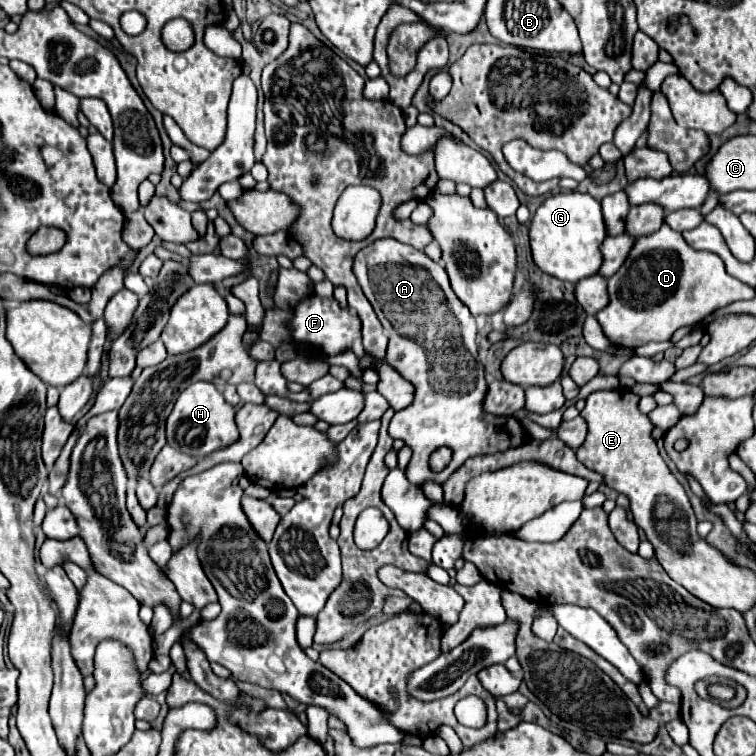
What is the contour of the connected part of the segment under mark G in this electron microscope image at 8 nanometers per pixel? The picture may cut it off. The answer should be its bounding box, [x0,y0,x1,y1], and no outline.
[529,193,605,283]

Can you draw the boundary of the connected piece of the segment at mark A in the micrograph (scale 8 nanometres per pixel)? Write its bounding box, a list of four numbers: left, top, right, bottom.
[353,239,527,487]

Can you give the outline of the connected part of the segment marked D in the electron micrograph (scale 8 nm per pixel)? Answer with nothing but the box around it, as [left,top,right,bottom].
[597,225,755,349]

